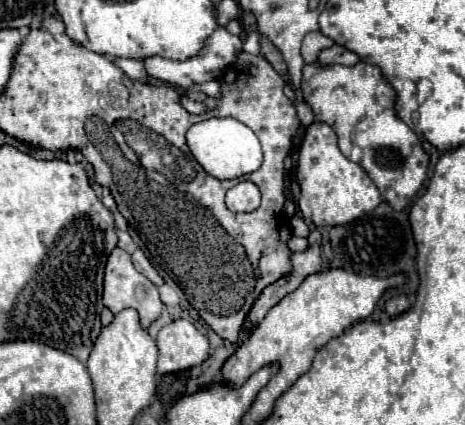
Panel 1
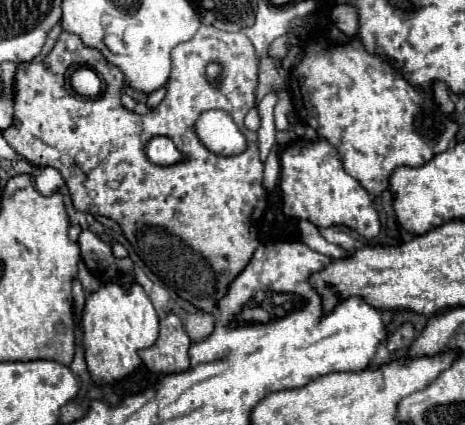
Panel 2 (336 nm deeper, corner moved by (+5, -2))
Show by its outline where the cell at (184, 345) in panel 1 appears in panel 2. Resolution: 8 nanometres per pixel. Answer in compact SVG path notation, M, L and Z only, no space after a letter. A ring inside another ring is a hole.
M167 314L159 322L159 338L151 348L139 350L143 364L155 374L177 374L189 368L187 350L191 340L175 314Z

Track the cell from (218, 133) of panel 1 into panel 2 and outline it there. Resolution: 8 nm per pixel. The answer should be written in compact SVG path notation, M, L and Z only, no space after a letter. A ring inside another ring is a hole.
M209 110L201 114L195 122L195 134L201 138L203 146L221 156L237 156L247 150L247 140L223 110Z

